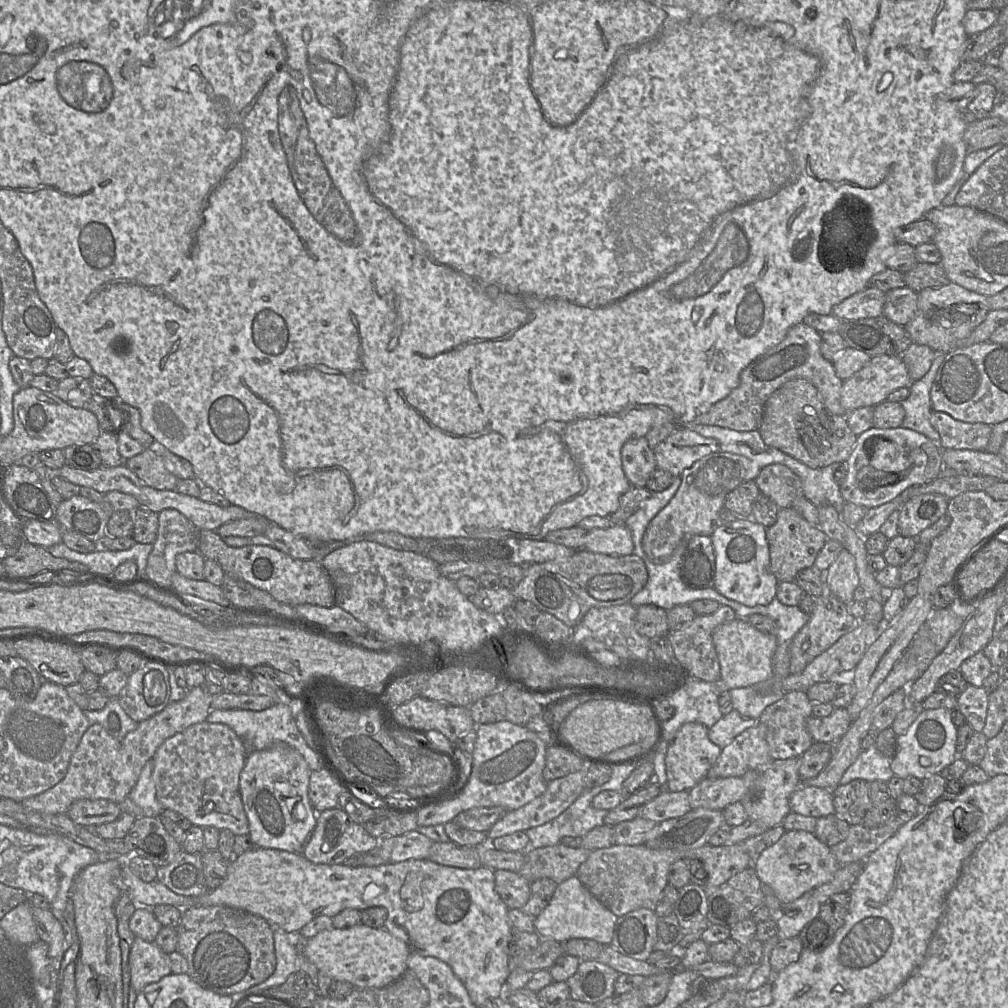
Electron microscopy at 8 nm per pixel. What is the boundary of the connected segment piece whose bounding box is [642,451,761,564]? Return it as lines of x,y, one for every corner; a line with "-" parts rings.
714,452
697,460
681,475
681,485
670,502
649,522
642,539
642,547
647,557
656,564
665,563
675,549
694,535
711,536
720,526
720,513
724,509
724,501
729,492
742,482
755,480
761,468
749,458
730,452

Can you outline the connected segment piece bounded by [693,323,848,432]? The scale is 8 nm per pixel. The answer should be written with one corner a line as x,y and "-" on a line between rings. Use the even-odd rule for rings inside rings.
804,323
794,325
779,344
768,349
743,369
739,385
728,396
698,416
693,424
714,425
743,432
758,430
767,399
786,382
797,378
806,379
816,387
821,401
830,412
846,416
848,411
840,402
843,380
836,375
833,362
823,357
820,343
820,333
813,327

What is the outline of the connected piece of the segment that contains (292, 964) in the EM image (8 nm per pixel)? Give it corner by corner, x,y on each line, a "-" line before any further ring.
271,925
274,938
276,967
272,975
264,982
243,991
243,995
266,992
268,988
283,984
288,976
296,971
298,951
287,938
287,932
277,925

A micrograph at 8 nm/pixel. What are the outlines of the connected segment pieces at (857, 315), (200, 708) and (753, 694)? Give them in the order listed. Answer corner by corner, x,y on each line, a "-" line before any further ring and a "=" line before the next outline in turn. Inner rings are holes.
872,287
853,294
832,308
831,315
841,320
863,319
881,316
885,292
=
204,686
189,688
184,699
170,702
161,712
139,722
138,727
127,733
122,740
117,740
100,724
89,726
71,756
64,778
47,791
22,800
21,805
42,814
66,814
71,804
81,799
105,799
120,804
130,794
145,763
154,756
158,748
175,734
194,724
206,721
211,710
211,702
212,696
208,694
=
754,687
730,690
731,702
743,717
759,719
762,712
771,704
779,701
787,692
779,691
767,695
759,694

